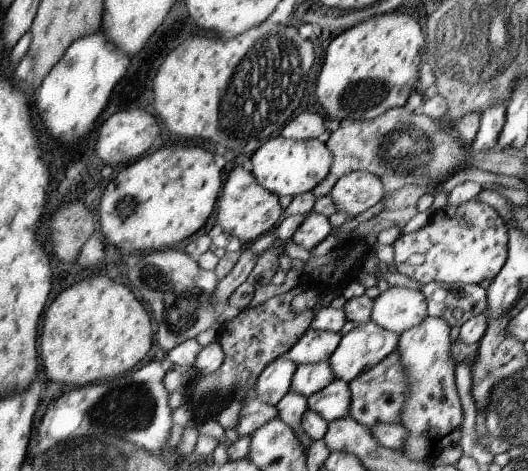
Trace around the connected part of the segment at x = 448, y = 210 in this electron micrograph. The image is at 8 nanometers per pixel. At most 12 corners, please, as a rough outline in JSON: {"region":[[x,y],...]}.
{"region":[[475,196],[392,244],[422,285],[492,281],[508,228]]}

